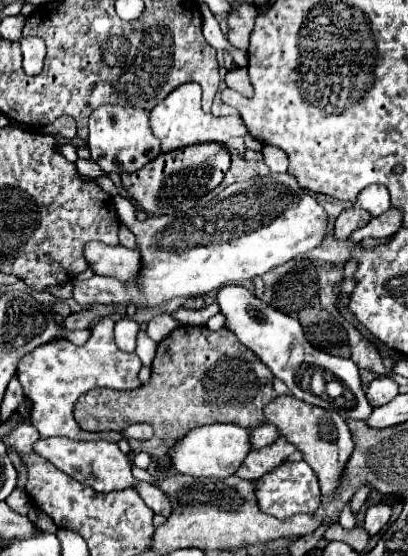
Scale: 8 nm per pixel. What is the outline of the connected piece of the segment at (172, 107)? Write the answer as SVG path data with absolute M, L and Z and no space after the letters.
M185 83L177 87L177 91L171 91L157 107L151 111L151 129L155 137L161 141L161 151L173 151L185 145L193 143L227 143L231 137L243 137L247 129L238 116L213 117L201 109L201 85L197 83Z

